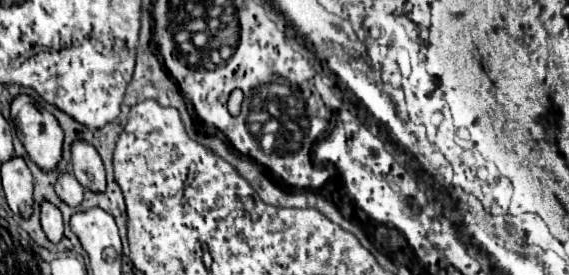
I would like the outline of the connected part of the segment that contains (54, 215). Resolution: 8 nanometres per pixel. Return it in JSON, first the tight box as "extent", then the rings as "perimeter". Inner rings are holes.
{"extent":[41,202,63,244],"perimeter":[[[51,202],[41,204],[41,226],[43,226],[47,238],[53,244],[61,242],[61,238],[63,238],[63,218],[61,218],[61,212]]]}

